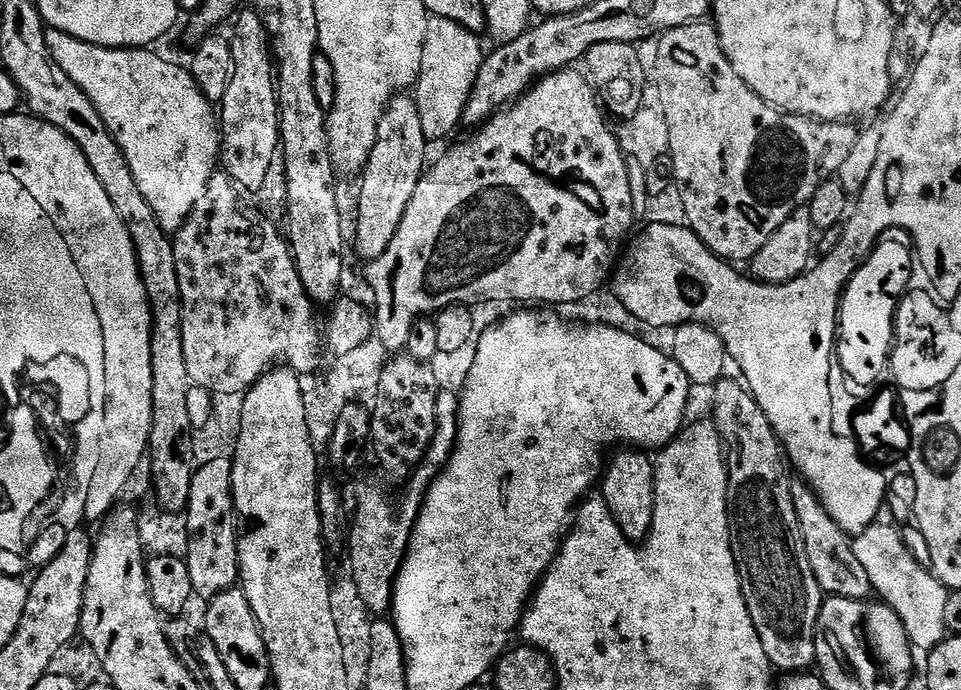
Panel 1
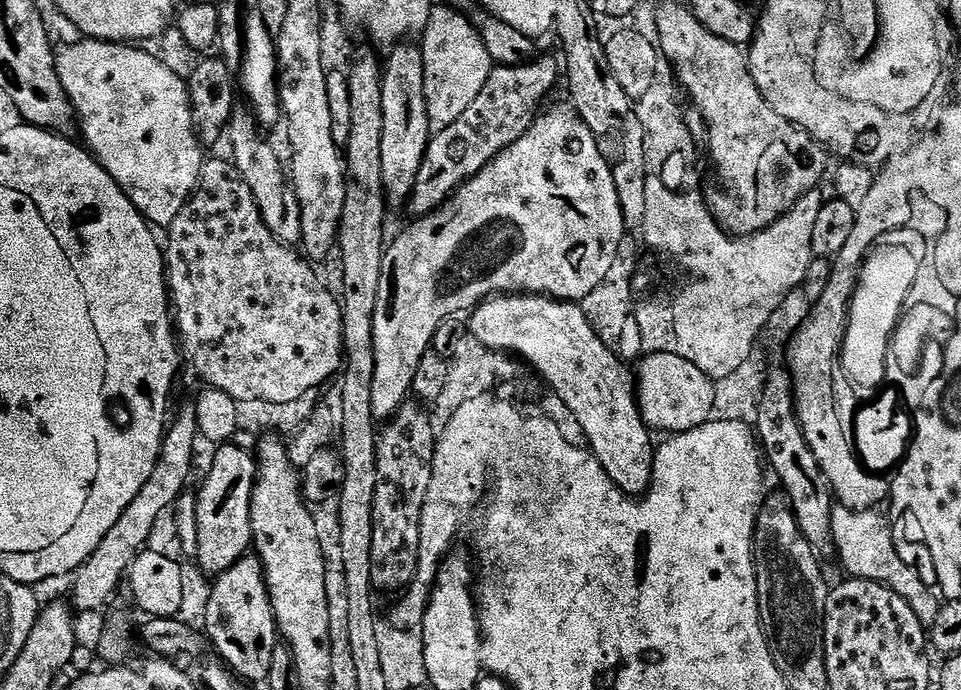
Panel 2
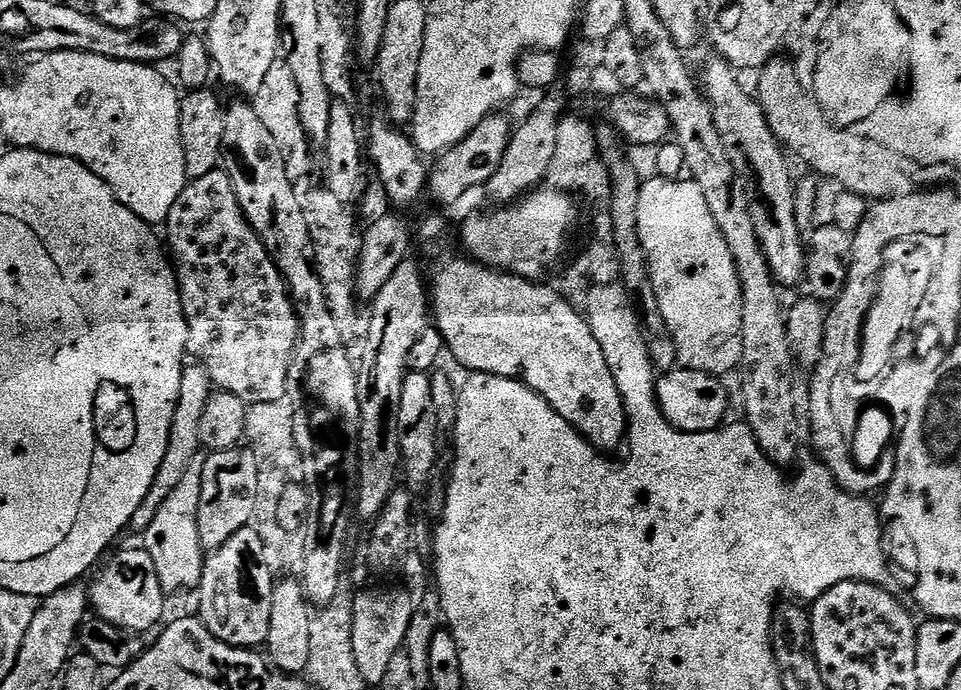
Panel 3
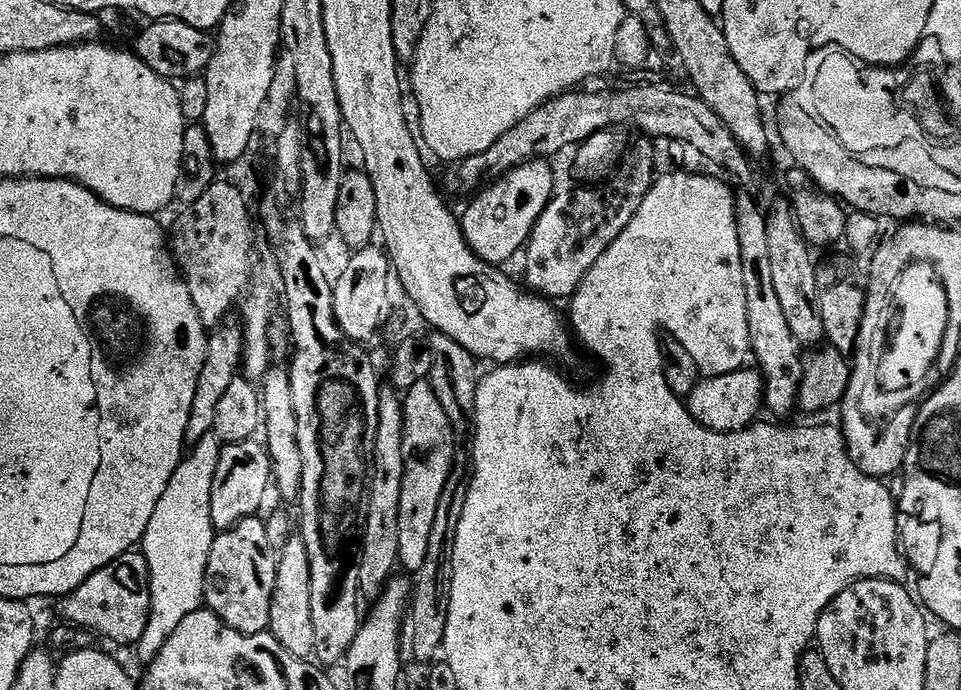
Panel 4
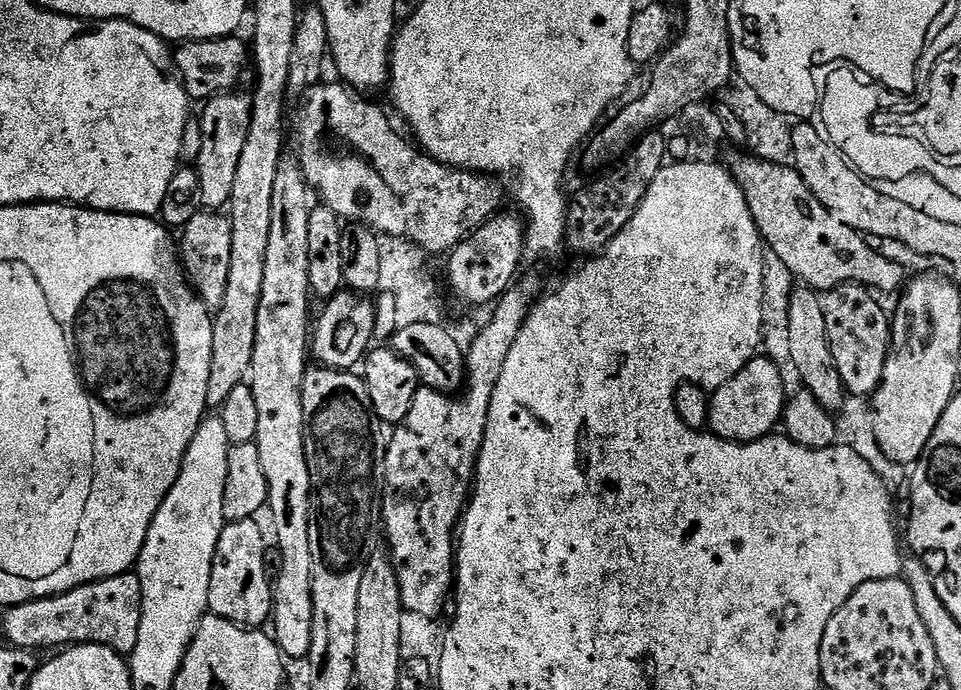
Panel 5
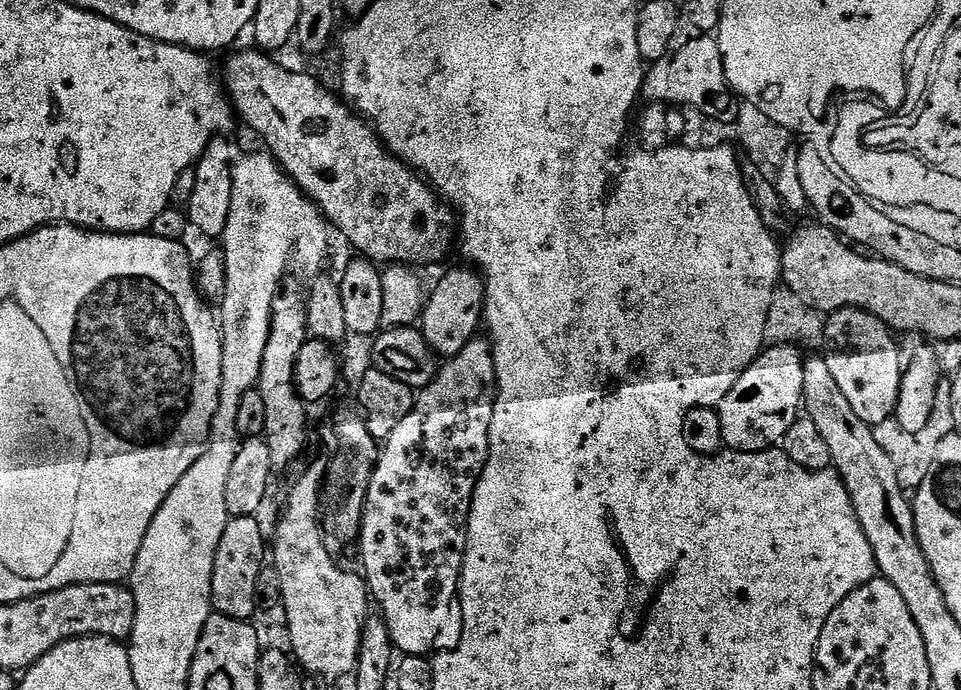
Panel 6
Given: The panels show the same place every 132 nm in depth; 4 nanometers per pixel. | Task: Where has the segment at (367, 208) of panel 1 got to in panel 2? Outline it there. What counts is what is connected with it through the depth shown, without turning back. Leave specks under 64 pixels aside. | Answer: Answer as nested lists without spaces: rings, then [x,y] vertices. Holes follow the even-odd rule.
[[[401,42],[391,49],[383,61],[384,81],[382,82],[382,182],[384,194],[389,205],[407,205],[416,185],[418,172],[422,170],[422,158],[428,149],[430,129],[428,126],[428,107],[424,93],[424,53],[416,42]]]

